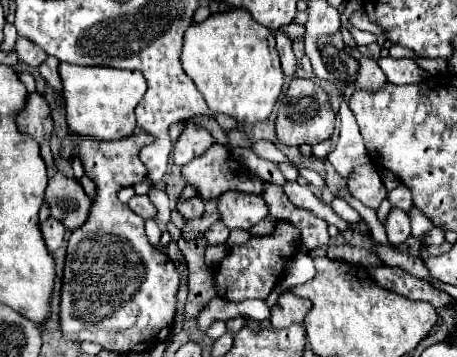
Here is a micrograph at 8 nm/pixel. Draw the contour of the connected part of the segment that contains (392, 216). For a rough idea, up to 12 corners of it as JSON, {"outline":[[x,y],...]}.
{"outline":[[393,208],[385,230],[393,246],[405,242],[411,234],[407,212]]}

